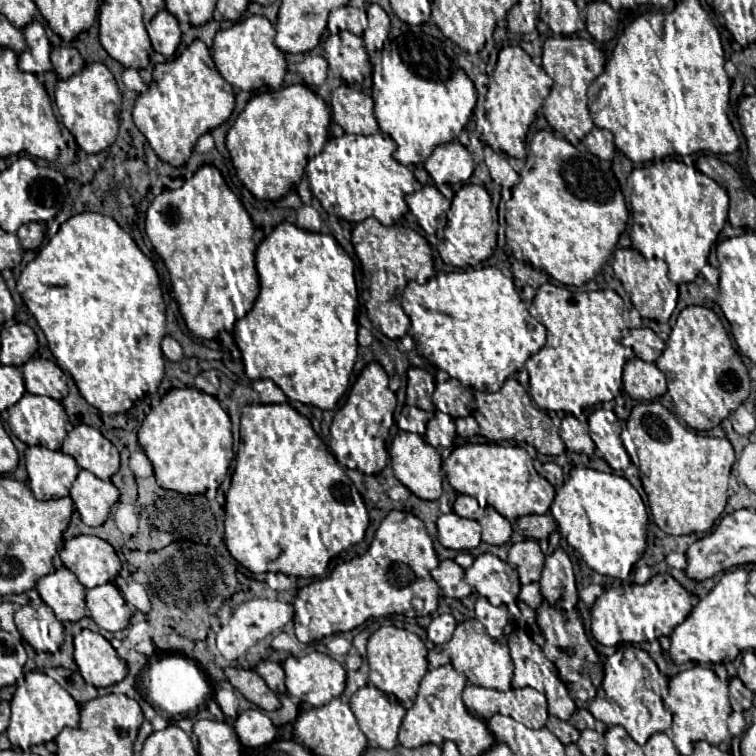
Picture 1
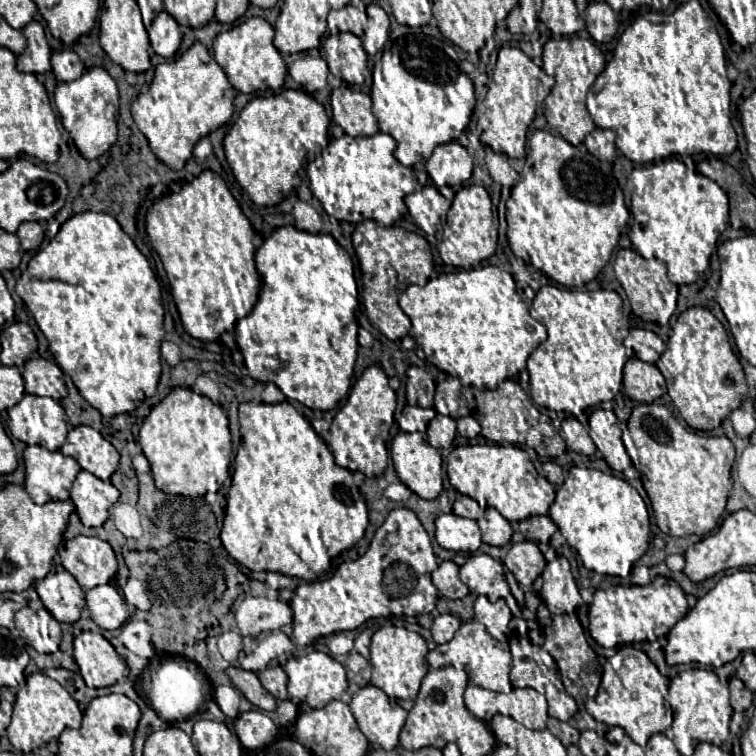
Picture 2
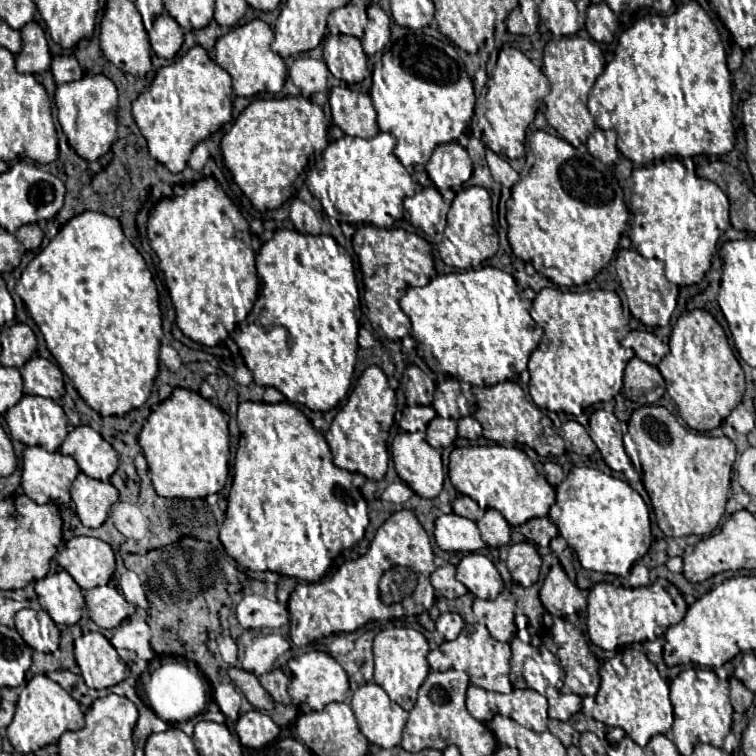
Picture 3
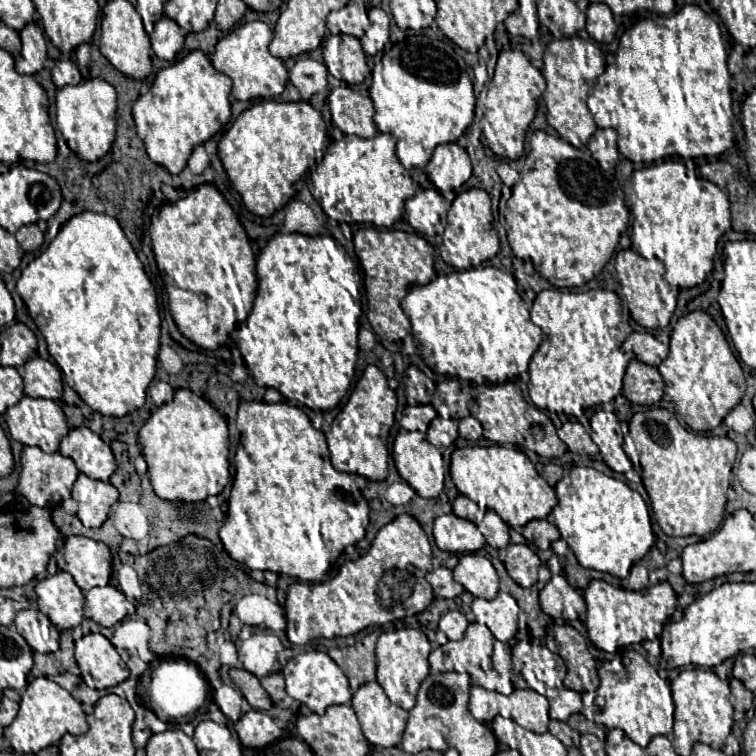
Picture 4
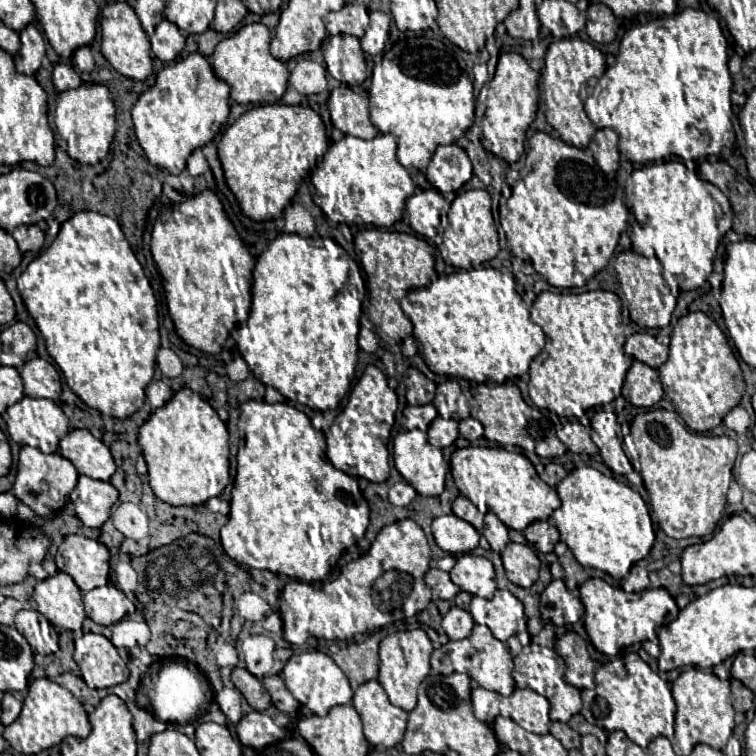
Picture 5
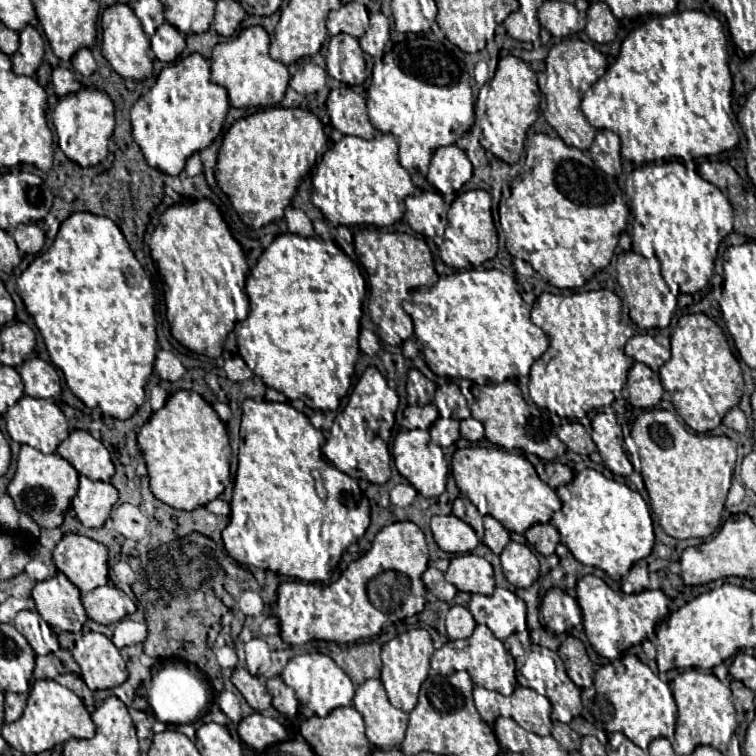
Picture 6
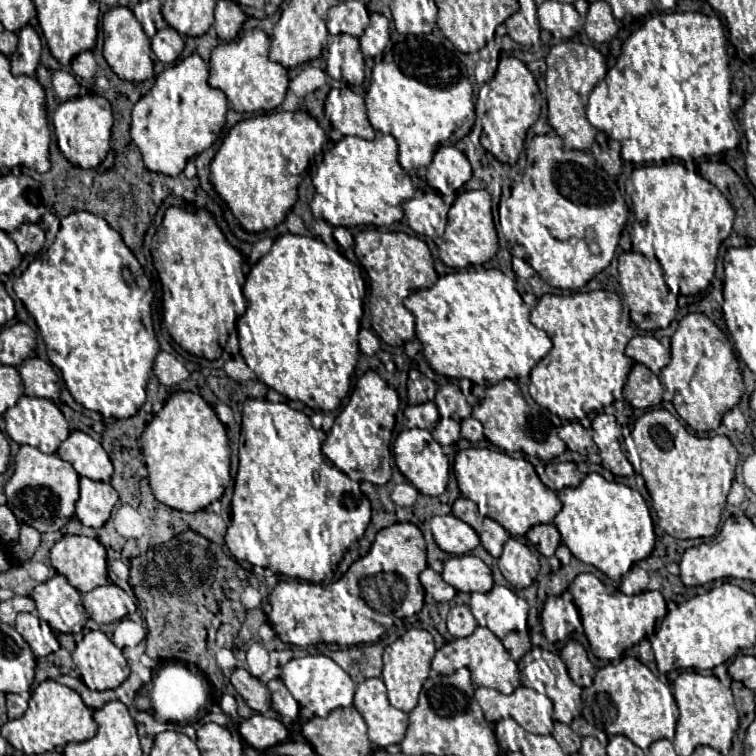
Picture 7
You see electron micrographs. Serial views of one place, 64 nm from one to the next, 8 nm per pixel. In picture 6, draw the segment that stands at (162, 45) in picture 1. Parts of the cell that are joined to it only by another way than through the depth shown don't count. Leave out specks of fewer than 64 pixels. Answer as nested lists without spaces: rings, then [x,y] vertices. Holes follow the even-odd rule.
[[[164,22],[152,36],[152,50],[160,62],[174,62],[186,48],[186,36],[172,24]]]

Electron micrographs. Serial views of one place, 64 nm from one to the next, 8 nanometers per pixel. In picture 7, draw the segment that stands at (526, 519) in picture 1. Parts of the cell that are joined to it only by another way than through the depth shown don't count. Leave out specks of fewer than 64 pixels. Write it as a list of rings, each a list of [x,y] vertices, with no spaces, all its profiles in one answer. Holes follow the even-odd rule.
[[[538,524],[528,530],[526,538],[536,546],[536,550],[544,556],[554,556],[554,550],[560,544],[560,532],[554,524]]]

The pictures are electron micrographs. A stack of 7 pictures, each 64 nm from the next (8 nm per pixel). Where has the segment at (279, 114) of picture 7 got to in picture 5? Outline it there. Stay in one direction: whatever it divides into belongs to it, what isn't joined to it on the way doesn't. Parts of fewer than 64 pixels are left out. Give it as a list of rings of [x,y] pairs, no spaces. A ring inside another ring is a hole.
[[[264,104],[244,112],[220,138],[218,158],[226,182],[240,202],[244,214],[256,222],[272,220],[282,214],[294,198],[298,182],[310,174],[318,152],[328,148],[322,118],[310,106]]]

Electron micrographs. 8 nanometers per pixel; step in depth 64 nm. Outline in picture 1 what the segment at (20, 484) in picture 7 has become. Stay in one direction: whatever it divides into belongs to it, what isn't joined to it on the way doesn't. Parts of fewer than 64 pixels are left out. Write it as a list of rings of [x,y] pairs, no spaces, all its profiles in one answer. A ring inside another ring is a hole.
[[[28,446],[24,458],[28,484],[38,500],[68,496],[68,490],[80,472],[80,466],[72,456],[44,446]]]

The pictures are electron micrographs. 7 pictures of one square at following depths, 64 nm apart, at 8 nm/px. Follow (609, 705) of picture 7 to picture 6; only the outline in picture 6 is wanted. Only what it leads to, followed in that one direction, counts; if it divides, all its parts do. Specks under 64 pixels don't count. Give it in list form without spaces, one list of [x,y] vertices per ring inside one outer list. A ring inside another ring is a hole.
[[[634,654],[620,656],[601,666],[594,675],[594,700],[590,714],[594,724],[612,734],[624,732],[644,752],[656,738],[668,738],[673,743],[676,727],[676,702],[669,683],[664,682]]]

